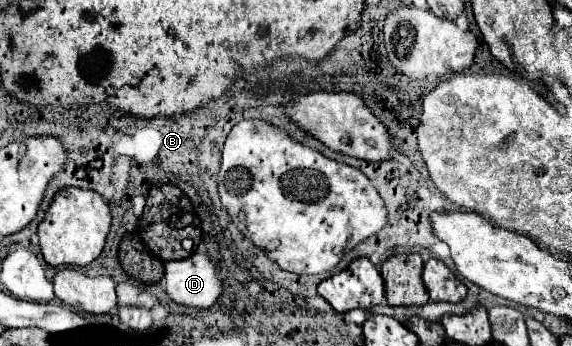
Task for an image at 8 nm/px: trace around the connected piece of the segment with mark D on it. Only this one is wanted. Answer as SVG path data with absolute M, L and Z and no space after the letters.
M193 253L181 261L167 261L163 285L175 303L197 309L209 309L221 295L217 267L205 253Z

